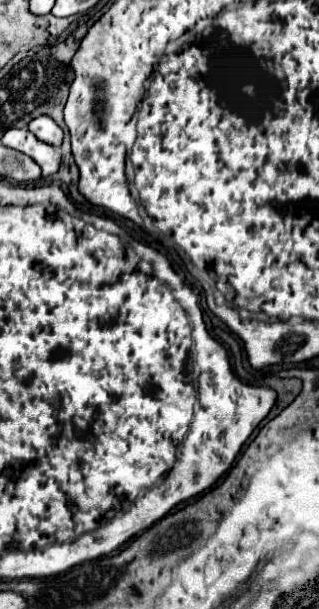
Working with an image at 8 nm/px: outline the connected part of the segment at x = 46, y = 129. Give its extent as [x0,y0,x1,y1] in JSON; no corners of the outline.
[27,115,63,147]

